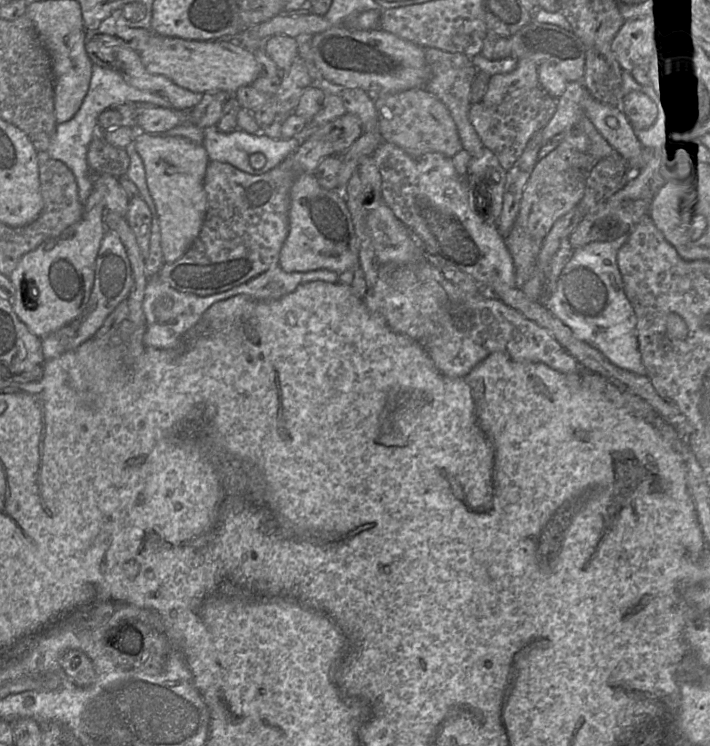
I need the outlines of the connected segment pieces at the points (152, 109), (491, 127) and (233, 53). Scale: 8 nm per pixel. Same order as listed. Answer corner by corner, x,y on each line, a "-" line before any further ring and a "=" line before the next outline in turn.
135,102
137,126
151,135
161,135
166,131
189,121
189,111
163,108
147,102
=
533,88
499,104
472,103
469,120
484,147
495,154
501,166
509,170
521,155
531,137
540,131
556,111
557,100
542,88
=
153,34
145,47
138,53
148,72
164,75
178,86
192,92
206,94
224,91
234,94
238,88
251,85
258,78
258,66
254,51
222,40
191,41

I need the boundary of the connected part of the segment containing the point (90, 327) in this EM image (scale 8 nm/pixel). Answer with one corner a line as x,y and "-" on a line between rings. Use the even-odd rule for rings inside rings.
106,231
95,260
94,281
88,302
76,319
41,339
41,348
45,360
51,360
65,352
74,350
93,338
106,317
119,303
127,299
132,285
133,277
126,249
115,232

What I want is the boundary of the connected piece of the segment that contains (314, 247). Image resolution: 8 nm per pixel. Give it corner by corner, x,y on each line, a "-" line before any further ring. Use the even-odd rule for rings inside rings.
314,173
295,178
288,216
289,230
278,262
284,272
327,270
339,274
359,264
359,243
344,196
340,191
322,188

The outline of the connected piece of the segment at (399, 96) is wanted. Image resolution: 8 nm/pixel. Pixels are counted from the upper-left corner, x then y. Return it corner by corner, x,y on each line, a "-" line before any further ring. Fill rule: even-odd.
425,88
374,95
374,103
379,119
378,131
383,142
398,146
412,157
421,157
427,153
442,153
453,157
464,150
448,108

